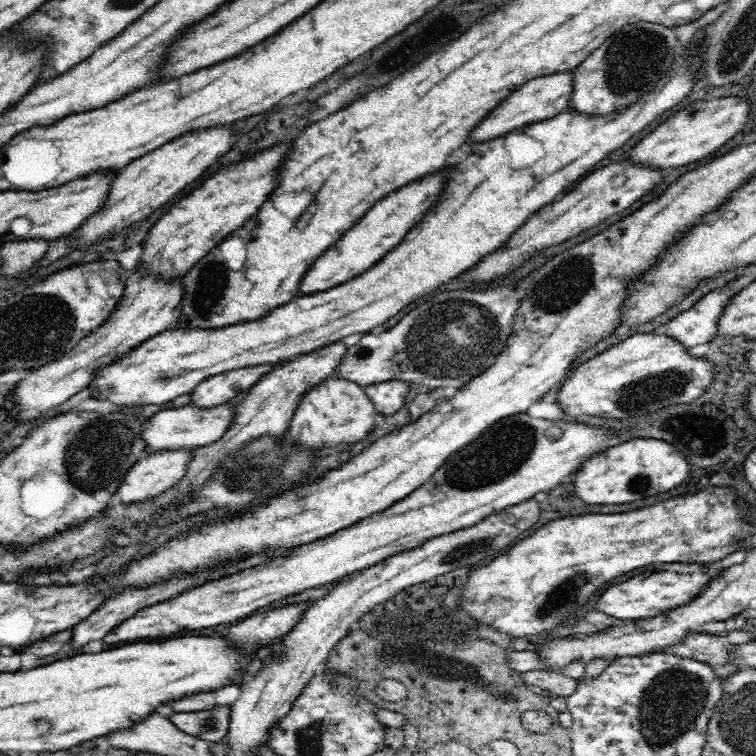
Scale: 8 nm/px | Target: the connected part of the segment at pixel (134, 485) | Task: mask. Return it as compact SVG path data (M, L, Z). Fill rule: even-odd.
M194 449L160 450L138 460L118 488L124 504L158 496L184 476Z

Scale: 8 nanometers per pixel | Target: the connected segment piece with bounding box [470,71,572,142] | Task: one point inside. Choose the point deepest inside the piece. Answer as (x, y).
(541, 98)

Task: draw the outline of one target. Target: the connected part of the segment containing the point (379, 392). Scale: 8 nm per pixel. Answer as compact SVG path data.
M386 381L364 387L364 392L370 396L370 400L376 406L376 412L394 414L405 407L408 396L408 381Z

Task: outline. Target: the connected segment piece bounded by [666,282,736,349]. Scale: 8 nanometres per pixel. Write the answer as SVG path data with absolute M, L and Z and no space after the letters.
M734 282L702 296L696 304L666 324L666 334L688 349L706 342L715 344L722 308L726 308L730 298L736 294L732 286Z

